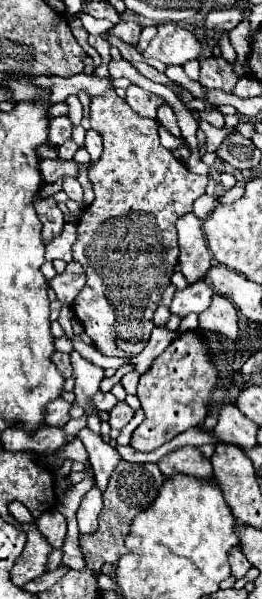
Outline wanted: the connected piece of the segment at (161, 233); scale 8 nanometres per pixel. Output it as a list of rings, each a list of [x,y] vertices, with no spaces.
[[[109,90],[91,102],[91,128],[103,138],[103,154],[89,168],[89,178],[95,184],[95,200],[83,210],[77,224],[77,242],[73,244],[73,260],[85,268],[87,284],[73,300],[71,310],[83,324],[87,336],[103,356],[131,358],[137,356],[149,342],[153,330],[153,312],[159,306],[163,290],[169,286],[177,268],[179,246],[175,222],[191,212],[193,202],[205,194],[207,176],[197,176],[179,162],[171,150],[163,148],[157,134],[157,122],[137,116],[129,104]]]

